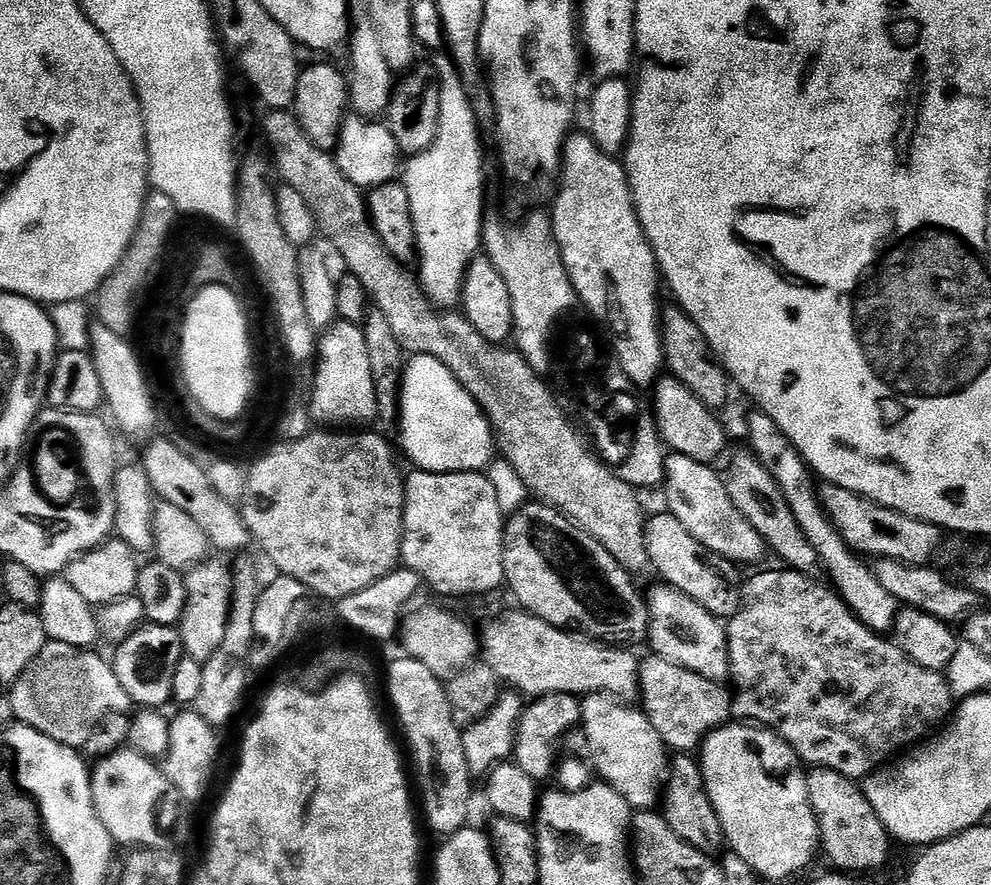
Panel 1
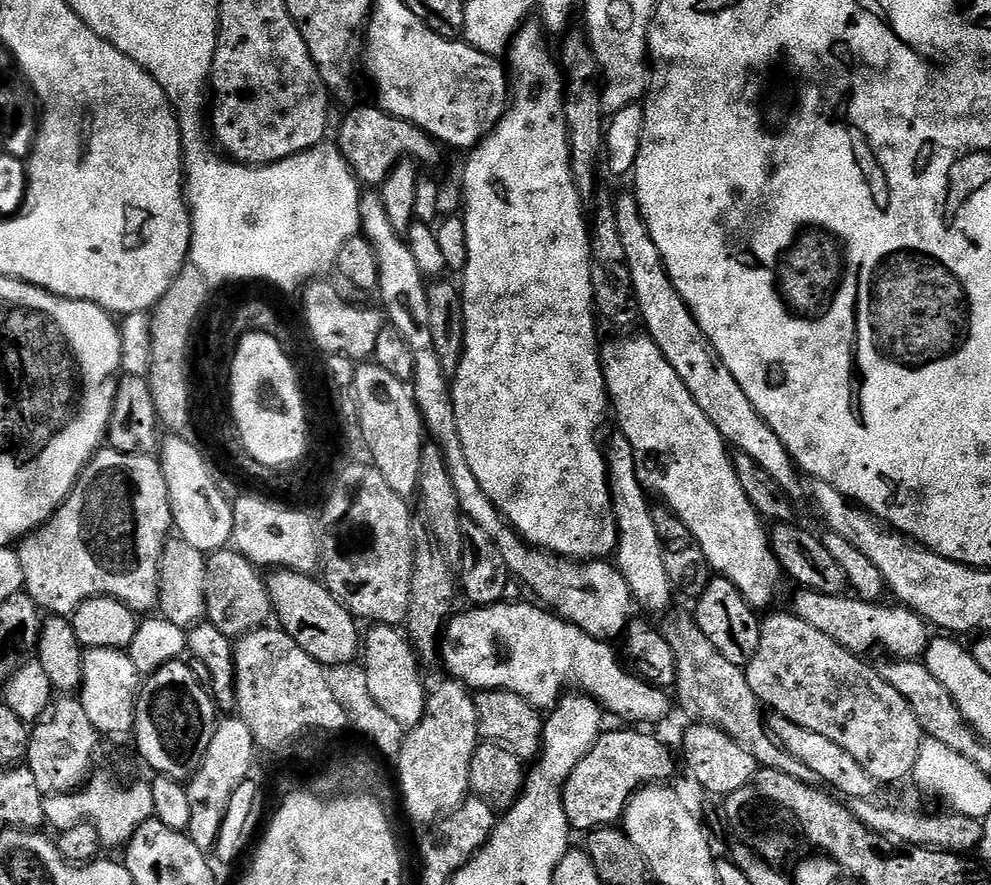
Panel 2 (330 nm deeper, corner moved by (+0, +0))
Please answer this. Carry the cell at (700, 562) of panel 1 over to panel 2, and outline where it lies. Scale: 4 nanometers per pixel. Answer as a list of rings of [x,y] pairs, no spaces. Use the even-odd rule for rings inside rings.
[[[724,576],[709,579],[706,590],[702,590],[702,594],[694,601],[694,608],[696,624],[702,630],[702,634],[710,638],[710,642],[718,649],[718,654],[722,654],[722,658],[729,662],[734,662],[734,666],[747,669],[754,654],[758,654],[762,620],[757,609],[748,604],[746,598],[742,598],[738,586],[734,586],[734,582],[730,582]]]

